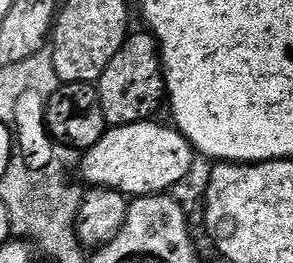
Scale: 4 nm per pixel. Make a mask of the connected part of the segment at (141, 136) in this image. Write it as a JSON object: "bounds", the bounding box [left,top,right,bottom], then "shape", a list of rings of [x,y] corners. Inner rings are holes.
{"bounds":[80,121,196,197],"shape":[[[147,121],[110,127],[80,159],[82,175],[90,187],[107,187],[127,197],[161,195],[169,192],[194,167],[196,152],[182,132],[173,125]]]}

